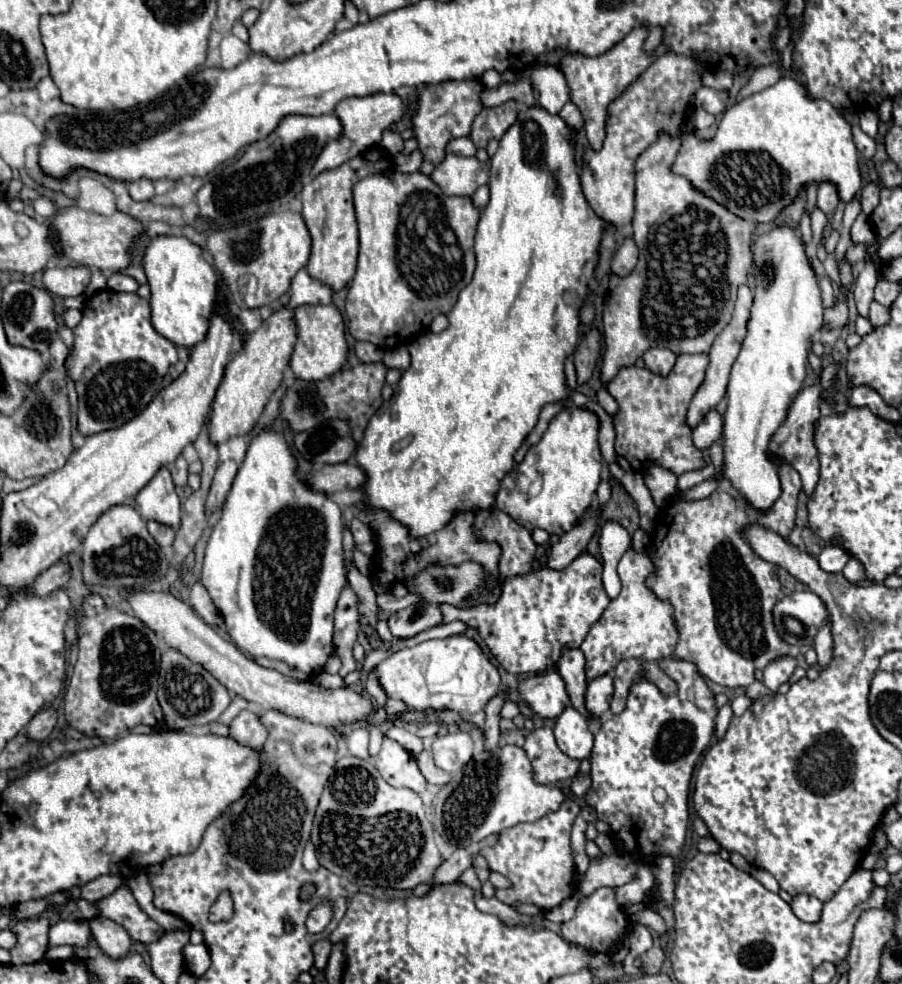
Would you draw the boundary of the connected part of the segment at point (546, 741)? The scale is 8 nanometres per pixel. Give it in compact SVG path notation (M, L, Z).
M538 727L526 735L522 747L532 763L532 777L540 785L552 785L556 781L572 779L580 763L566 757L552 735L552 727Z

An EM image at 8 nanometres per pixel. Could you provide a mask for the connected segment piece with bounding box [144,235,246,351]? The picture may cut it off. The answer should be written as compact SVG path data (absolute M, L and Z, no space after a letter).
M158 235L150 239L144 255L144 271L148 277L148 285L152 291L150 307L152 307L152 325L154 329L172 341L176 347L184 347L190 351L196 343L206 339L210 317L224 309L224 317L232 323L232 329L240 333L242 341L246 339L240 319L228 305L218 305L220 283L214 267L204 259L202 249L192 243L184 235Z

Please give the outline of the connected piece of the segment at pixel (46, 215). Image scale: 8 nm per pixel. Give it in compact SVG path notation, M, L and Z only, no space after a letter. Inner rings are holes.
M38 197L32 205L34 205L34 211L36 211L38 219L46 221L46 219L50 219L54 215L54 205L48 199L44 199L44 197Z

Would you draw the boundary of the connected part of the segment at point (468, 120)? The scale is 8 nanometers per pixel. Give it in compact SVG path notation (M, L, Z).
M476 79L424 85L424 89L418 95L418 109L412 117L412 131L414 131L414 137L418 141L418 151L422 153L424 161L428 161L432 165L440 165L446 157L446 145L452 139L470 135L472 121L484 107L480 103L482 91L484 91L484 85Z

